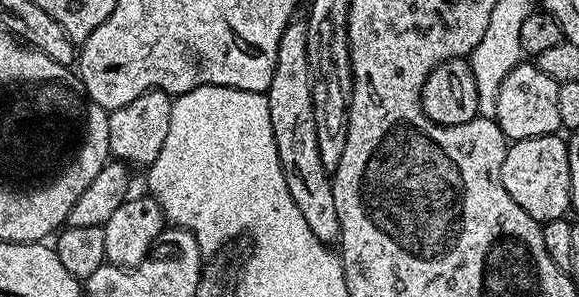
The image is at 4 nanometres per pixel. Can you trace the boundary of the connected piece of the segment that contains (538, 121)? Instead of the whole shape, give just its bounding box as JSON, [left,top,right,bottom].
[495,62,562,140]

